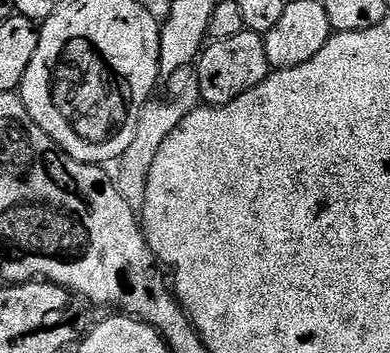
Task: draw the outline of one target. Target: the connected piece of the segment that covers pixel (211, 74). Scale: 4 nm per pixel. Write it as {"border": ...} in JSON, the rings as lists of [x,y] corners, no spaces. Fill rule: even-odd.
{"border":[[[243,29],[235,36],[210,41],[195,63],[195,73],[202,103],[225,106],[234,102],[236,98],[258,86],[271,73],[264,37],[253,30]]]}

